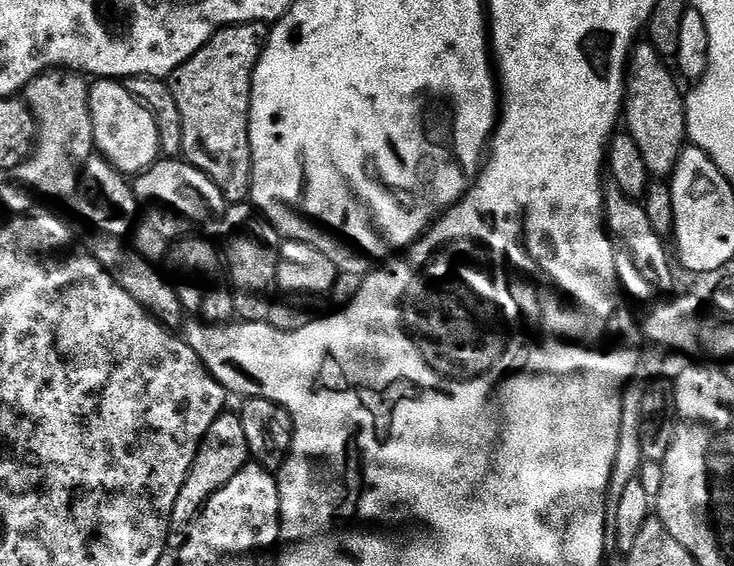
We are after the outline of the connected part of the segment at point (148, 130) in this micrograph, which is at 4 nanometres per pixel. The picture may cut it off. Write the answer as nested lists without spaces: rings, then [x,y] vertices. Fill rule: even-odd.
[[[97,79],[89,87],[88,97],[90,98],[90,118],[94,126],[94,138],[96,139],[95,151],[102,154],[104,159],[110,161],[119,172],[132,178],[146,171],[148,167],[161,159],[158,126],[154,126],[154,118],[150,114],[150,110],[146,110],[146,106],[142,106],[142,102],[138,102],[134,98],[134,94],[130,94],[130,90],[126,90],[119,79]]]

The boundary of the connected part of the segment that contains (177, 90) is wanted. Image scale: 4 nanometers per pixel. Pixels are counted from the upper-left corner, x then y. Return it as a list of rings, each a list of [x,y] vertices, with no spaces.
[[[264,22],[222,28],[170,77],[174,102],[178,102],[178,114],[182,114],[183,159],[205,172],[229,205],[245,203],[252,194],[252,147],[248,133],[252,75],[269,31]]]

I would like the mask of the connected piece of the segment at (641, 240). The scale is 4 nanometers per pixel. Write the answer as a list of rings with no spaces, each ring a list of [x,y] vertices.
[[[615,186],[609,187],[604,193],[604,214],[606,217],[606,227],[608,235],[612,238],[612,249],[614,250],[614,266],[616,267],[616,278],[620,281],[620,287],[629,297],[633,296],[636,300],[648,300],[647,302],[655,302],[661,298],[667,297],[673,291],[672,288],[672,264],[674,268],[674,260],[668,252],[664,249],[665,237],[661,233],[654,230],[654,226],[650,226],[650,218],[646,218],[646,210],[640,200],[631,200],[626,194],[622,194],[622,190]]]

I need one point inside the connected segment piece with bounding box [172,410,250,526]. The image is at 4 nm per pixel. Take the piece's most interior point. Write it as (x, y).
(223, 451)

